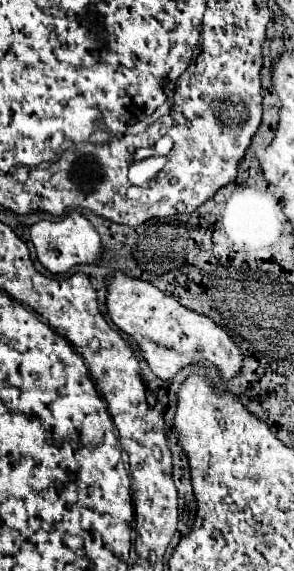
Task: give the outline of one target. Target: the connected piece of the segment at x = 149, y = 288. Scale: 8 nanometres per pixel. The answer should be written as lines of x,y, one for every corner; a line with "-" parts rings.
115,271
107,279
105,305
109,319
123,333
137,341
151,371
159,379
173,379
181,367
205,361
219,367
223,379
233,379
241,369
243,353
219,325
215,325
209,317
179,305
171,295
165,295
147,281
133,279
123,271

